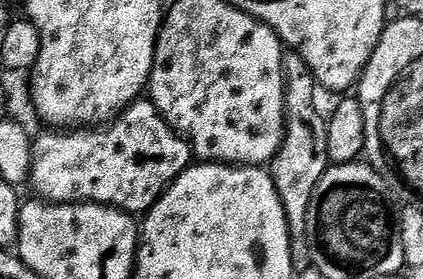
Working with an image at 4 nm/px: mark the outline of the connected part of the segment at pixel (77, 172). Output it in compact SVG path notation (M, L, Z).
M141 96L130 102L118 118L121 119L110 130L77 128L81 130L74 134L41 134L32 139L28 181L33 182L46 203L115 206L118 210L137 216L148 210L169 183L194 161L194 147L169 125L148 97Z

